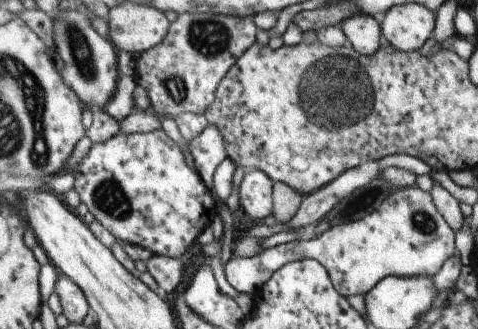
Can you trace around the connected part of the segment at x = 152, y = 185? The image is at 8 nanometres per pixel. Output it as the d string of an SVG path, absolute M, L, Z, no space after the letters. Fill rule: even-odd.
M162 129L136 135L121 131L106 143L93 143L84 161L72 172L74 190L94 219L101 221L117 240L142 245L156 256L180 257L218 217L218 204L179 145Z

